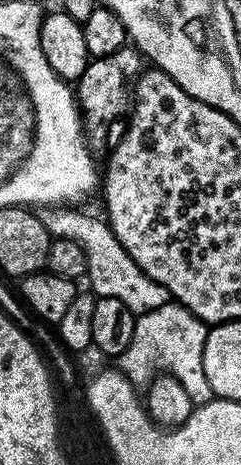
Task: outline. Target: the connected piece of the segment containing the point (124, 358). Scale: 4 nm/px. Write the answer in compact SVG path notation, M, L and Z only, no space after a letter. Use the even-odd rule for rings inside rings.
M170 300L163 306L136 317L134 336L126 350L117 358L118 369L136 386L146 385L159 371L169 373L181 382L196 406L207 404L214 399L204 368L205 338L208 331L208 325L203 320Z

